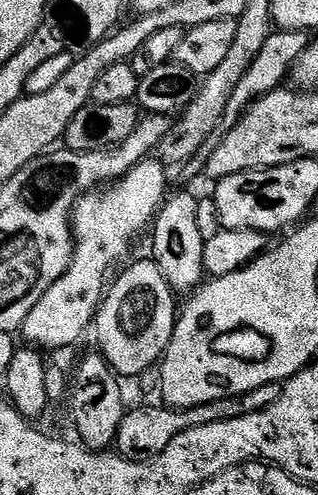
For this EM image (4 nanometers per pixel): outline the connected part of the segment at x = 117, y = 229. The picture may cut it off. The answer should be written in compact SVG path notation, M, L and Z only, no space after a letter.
M146 159L138 163L129 173L122 176L122 178L116 180L114 183L106 186L103 190L95 190L93 192L87 192L82 198L75 203L75 208L72 211L72 230L73 238L75 241L75 248L71 254L71 260L69 261L69 269L65 269L65 273L57 281L53 281L53 285L49 285L49 289L45 293L45 297L41 297L41 301L37 301L37 305L33 305L33 309L29 309L29 317L25 317L21 328L21 335L24 335L26 342L30 346L36 349L42 349L44 352L50 353L50 351L59 351L62 347L71 347L83 334L88 334L89 328L94 324L95 316L99 314L100 306L105 298L105 288L108 286L109 278L107 279L107 274L110 273L111 267L115 267L127 254L131 251L131 246L135 243L135 238L142 233L143 229L150 226L150 223L154 220L155 216L158 214L159 208L164 202L166 193L165 187L167 185L167 177L165 175L166 168L164 164L157 159Z

